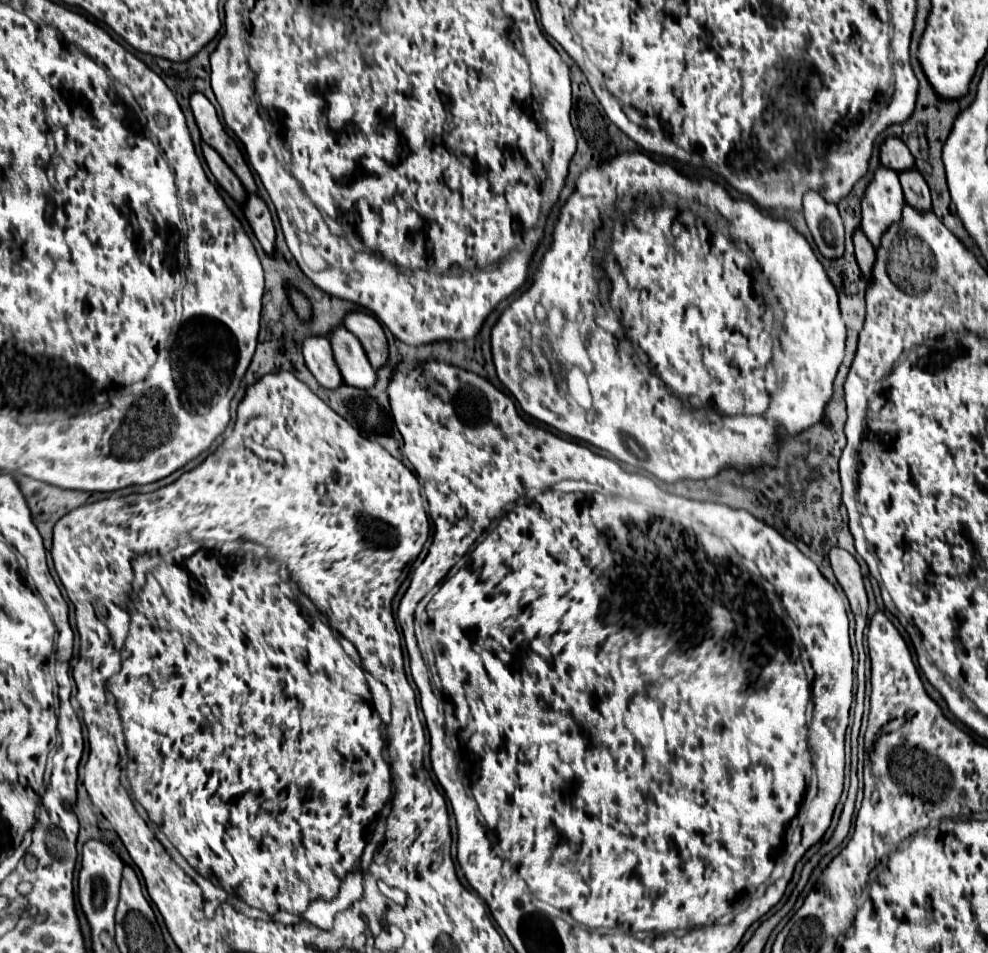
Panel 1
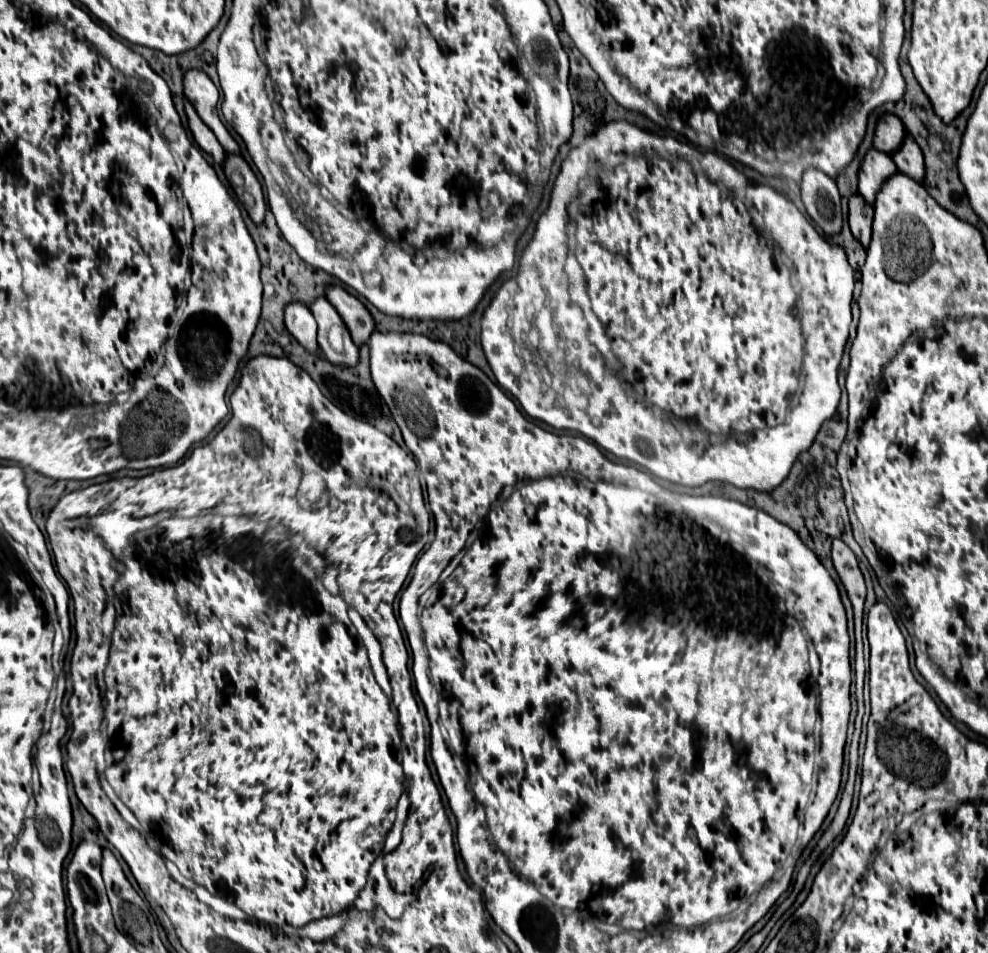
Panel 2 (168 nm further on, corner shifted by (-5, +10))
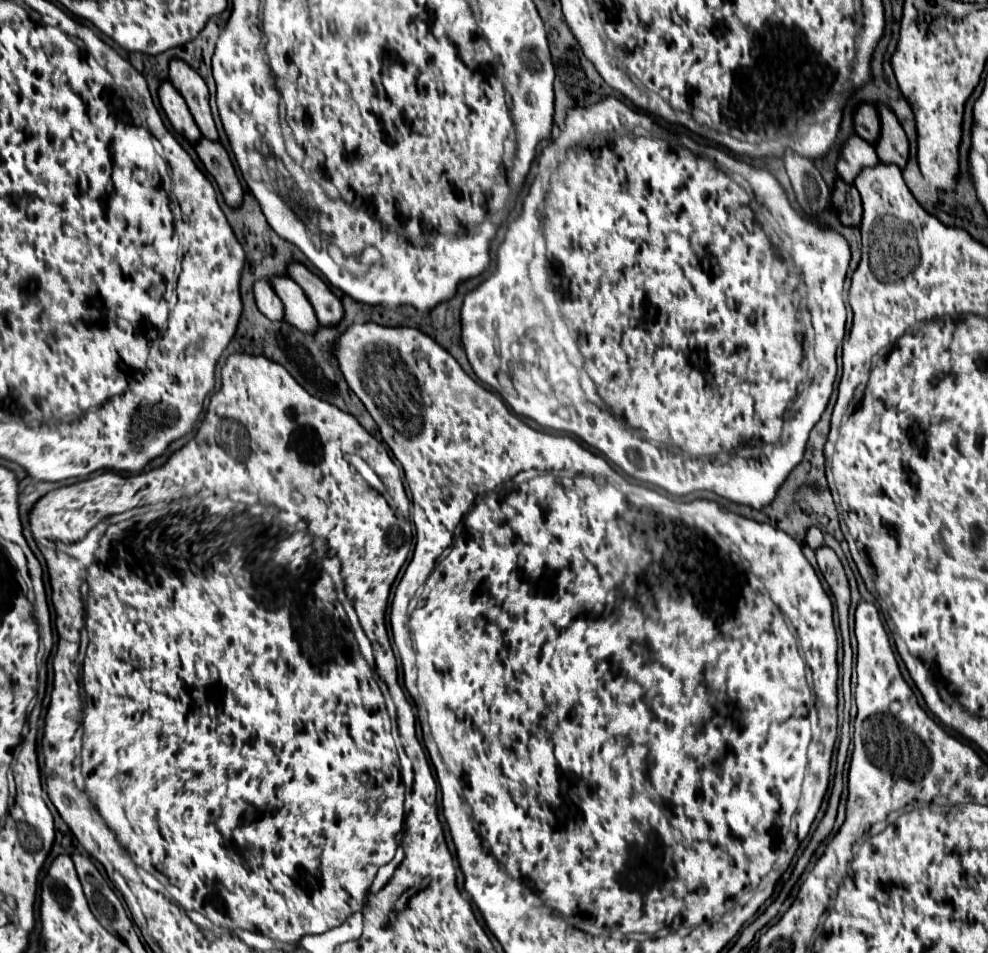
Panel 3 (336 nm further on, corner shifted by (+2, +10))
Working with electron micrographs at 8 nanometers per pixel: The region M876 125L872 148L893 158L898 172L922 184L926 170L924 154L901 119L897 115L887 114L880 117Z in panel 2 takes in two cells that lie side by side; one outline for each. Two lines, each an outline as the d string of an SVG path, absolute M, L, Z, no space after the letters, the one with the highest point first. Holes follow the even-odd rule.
M893 114L880 117L876 125L872 148L886 153L886 155L893 155L901 148L905 136L908 134L905 126L901 119Z
M911 134L905 136L901 148L890 158L893 158L898 172L904 173L905 176L914 179L919 184L923 183L926 170L924 154L920 145L911 137Z

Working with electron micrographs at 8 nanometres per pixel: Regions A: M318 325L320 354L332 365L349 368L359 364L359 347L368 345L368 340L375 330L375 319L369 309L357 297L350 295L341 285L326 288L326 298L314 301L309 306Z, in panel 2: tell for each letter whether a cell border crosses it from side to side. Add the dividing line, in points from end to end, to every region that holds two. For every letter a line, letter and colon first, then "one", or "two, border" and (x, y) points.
A: two, border (325, 298), (334, 306), (334, 309), (348, 329), (352, 341), (358, 347)

